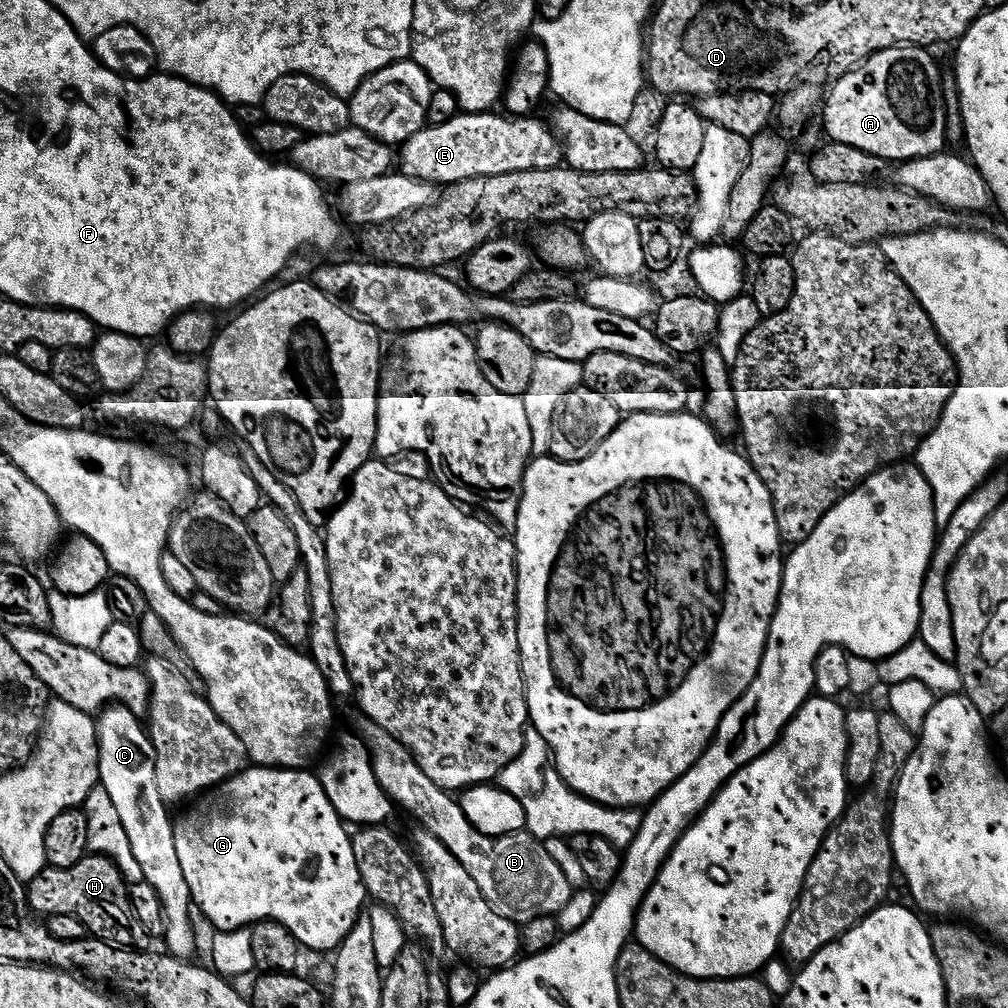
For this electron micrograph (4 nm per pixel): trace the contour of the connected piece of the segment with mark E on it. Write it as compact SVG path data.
M468 112L450 122L426 126L398 148L398 168L411 179L435 186L451 186L464 180L501 176L530 170L550 170L565 163L564 146L547 123L528 116L495 116L492 112Z

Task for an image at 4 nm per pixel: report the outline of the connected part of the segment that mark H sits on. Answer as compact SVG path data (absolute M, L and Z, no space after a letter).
M89 854L69 868L45 867L44 871L38 873L33 880L27 881L26 899L29 909L36 914L41 912L41 917L73 916L78 918L78 922L84 924L85 929L95 939L104 940L107 944L115 944L122 948L140 950L145 947L146 934L132 912L132 903L128 901L128 890L129 885L116 860L109 859L107 856Z

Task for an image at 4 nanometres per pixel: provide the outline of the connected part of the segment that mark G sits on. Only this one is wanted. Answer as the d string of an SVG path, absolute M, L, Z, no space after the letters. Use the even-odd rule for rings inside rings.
M245 767L243 772L239 772L238 775L222 781L215 788L203 793L191 805L193 808L181 820L175 821L174 846L178 850L178 862L182 864L182 874L190 886L192 903L198 912L201 912L213 924L213 929L216 932L247 929L258 920L276 920L282 926L286 926L286 930L290 930L290 934L294 934L294 938L298 938L298 942L302 942L313 952L317 954L330 952L332 954L350 934L356 920L361 916L364 900L369 899L369 894L362 882L358 862L354 858L352 836L350 832L347 832L349 829L346 827L345 821L341 820L339 814L334 810L334 806L330 806L330 798L326 798L326 790L322 790L319 775L312 773L311 776L310 773L311 771L295 768Z

